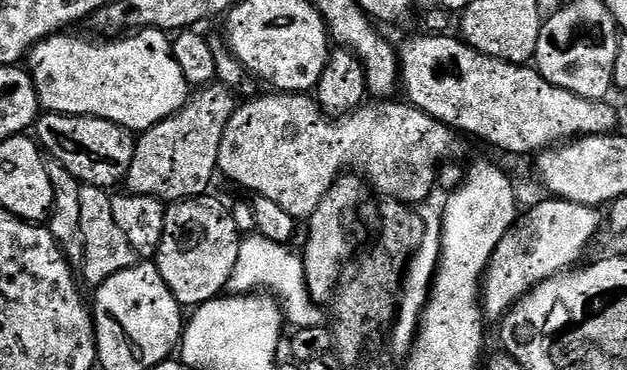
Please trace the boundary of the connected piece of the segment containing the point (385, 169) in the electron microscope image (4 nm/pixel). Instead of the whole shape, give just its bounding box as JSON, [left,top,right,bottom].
[218,94,463,221]

